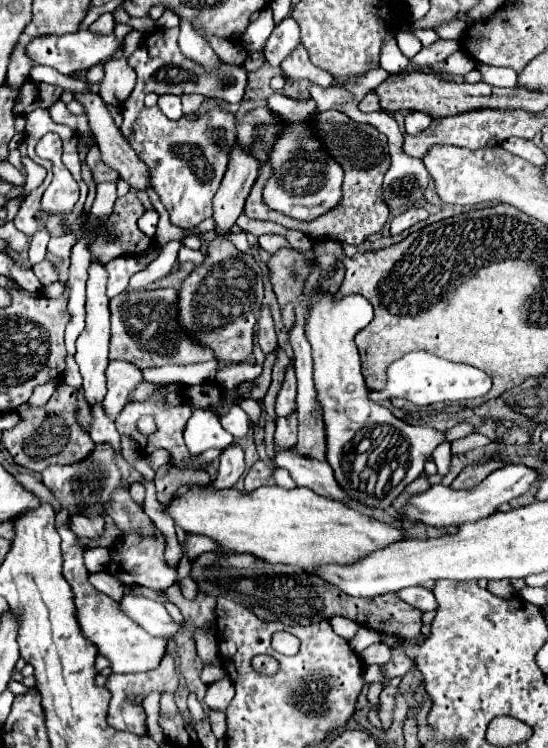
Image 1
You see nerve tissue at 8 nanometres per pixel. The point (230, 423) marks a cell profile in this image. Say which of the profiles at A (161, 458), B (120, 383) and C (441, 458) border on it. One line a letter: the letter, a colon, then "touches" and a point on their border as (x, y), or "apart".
A: apart
B: apart
C: apart

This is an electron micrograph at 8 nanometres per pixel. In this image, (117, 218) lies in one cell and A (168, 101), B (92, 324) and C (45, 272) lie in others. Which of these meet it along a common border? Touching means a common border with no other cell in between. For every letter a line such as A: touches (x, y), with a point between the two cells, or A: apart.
A: apart
B: touches (99, 260)
C: apart

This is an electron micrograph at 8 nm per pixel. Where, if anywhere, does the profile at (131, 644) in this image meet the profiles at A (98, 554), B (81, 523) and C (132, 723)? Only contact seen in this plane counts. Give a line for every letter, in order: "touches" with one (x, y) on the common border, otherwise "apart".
A: touches (84, 563)
B: touches (73, 532)
C: touches (142, 671)

